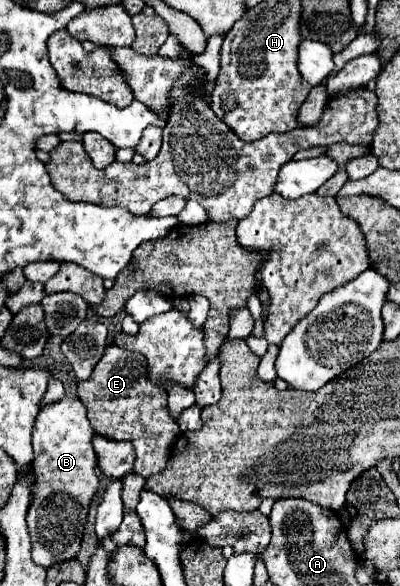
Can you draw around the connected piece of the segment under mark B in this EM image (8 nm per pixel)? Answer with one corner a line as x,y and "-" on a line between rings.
65,395
59,403
39,411
33,427
33,469
37,483
33,485
33,501
29,505
27,525
31,535
31,559
41,567
73,559
79,551
89,501
99,487
95,475
97,457
91,447
93,429
85,417
85,407
75,395

